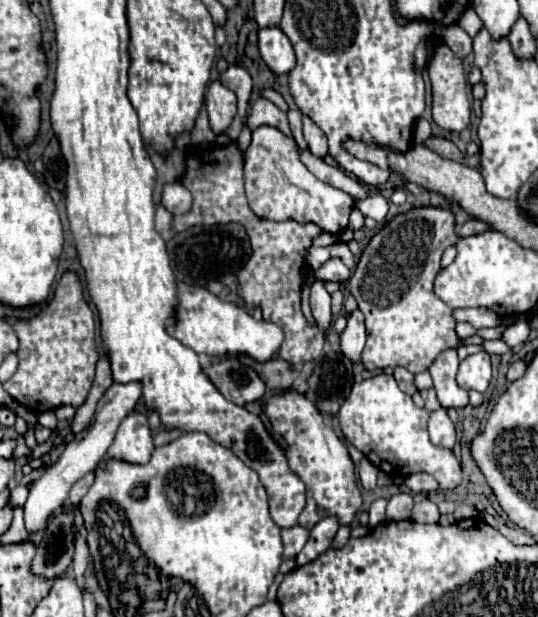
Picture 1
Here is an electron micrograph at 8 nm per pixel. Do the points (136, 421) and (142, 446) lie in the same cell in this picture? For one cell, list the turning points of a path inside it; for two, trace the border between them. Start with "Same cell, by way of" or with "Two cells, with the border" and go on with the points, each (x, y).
Same cell, by way of (128, 433), (137, 443)

